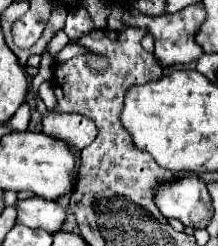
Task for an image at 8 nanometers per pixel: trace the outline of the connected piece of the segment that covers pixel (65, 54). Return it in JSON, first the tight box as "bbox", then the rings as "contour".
{"bbox":[54,44,86,64],"contour":[[[68,44],[68,46],[64,46],[64,48],[54,56],[54,62],[56,62],[56,64],[64,64],[66,60],[70,60],[70,58],[74,58],[74,56],[78,56],[78,54],[86,54],[86,50],[84,50],[80,44]]]}

